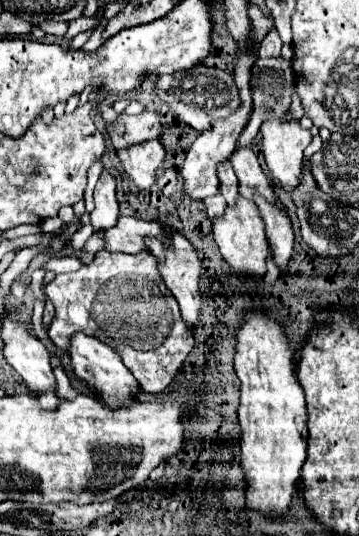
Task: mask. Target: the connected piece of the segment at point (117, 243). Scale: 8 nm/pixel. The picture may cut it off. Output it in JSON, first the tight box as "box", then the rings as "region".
{"box":[98,216,172,254],"region":[[[120,216],[114,228],[98,234],[106,238],[108,250],[128,252],[128,254],[138,254],[142,250],[148,250],[144,238],[158,238],[164,246],[170,246],[172,242],[172,230],[162,228],[158,222],[144,222],[132,216]]]}

